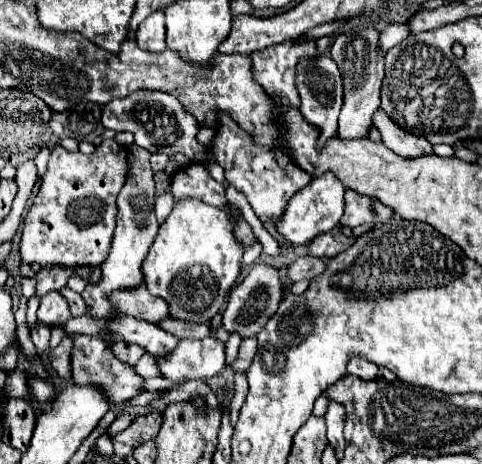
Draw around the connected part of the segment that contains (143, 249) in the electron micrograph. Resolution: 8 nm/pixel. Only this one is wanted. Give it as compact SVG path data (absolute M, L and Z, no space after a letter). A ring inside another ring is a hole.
M132 144L128 148L128 178L124 188L118 194L116 206L118 206L118 222L114 230L114 240L110 248L108 260L100 266L102 268L102 280L100 284L92 286L88 284L82 292L82 298L90 306L90 316L96 318L108 318L116 308L108 302L108 294L118 288L132 288L142 284L142 260L148 254L148 248L154 242L154 236L158 232L158 222L154 216L154 172L150 168L150 152L142 150L140 146Z

